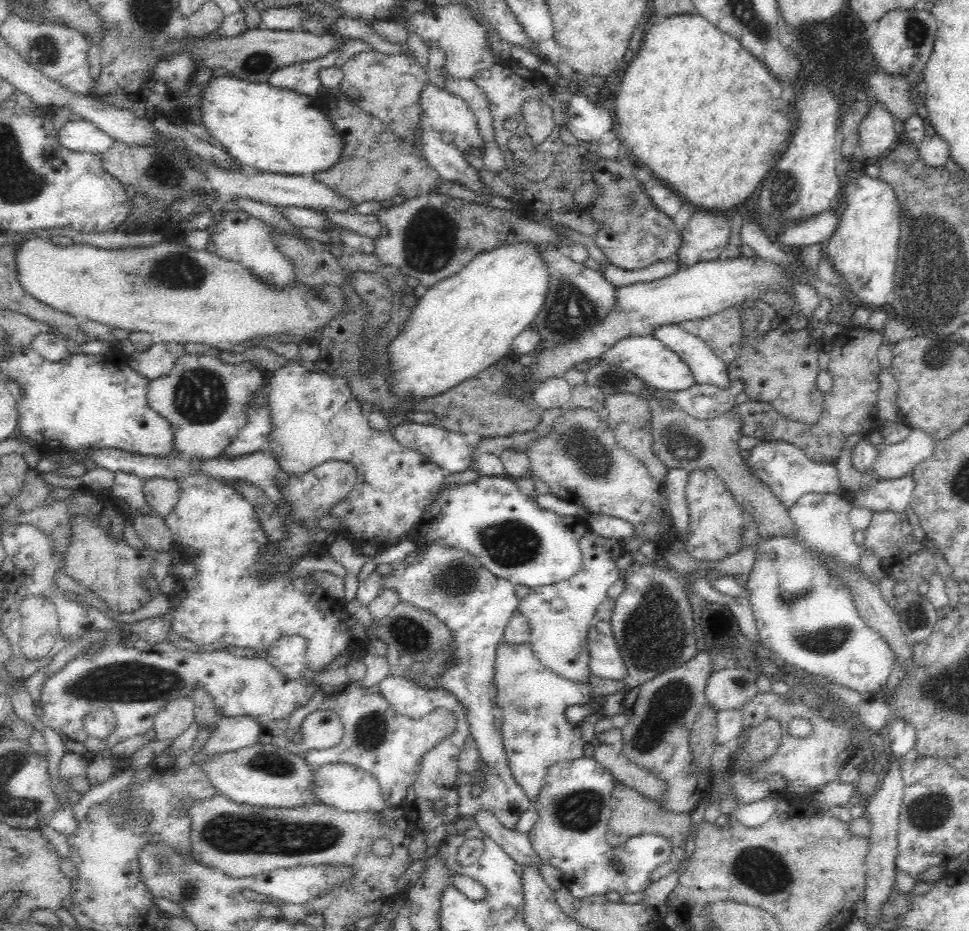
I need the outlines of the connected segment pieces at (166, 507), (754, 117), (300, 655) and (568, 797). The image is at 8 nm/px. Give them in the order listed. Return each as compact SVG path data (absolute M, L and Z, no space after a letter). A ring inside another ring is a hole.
M152 478L144 482L146 503L164 520L174 510L180 498L180 486L174 480Z
M685 13L668 16L662 24L646 30L644 46L622 76L612 114L616 114L617 138L628 144L632 154L660 180L670 182L668 188L689 198L686 206L724 213L736 209L760 186L786 150L795 129L793 111L792 104L782 100L777 78L736 37L722 32L703 16Z
M300 635L285 636L275 640L266 650L266 661L288 679L304 680L307 640Z
M580 757L560 761L552 765L545 778L538 796L532 800L538 818L527 832L530 844L541 860L560 871L560 880L564 887L571 890L574 899L582 900L590 896L605 895L616 891L620 895L632 894L647 889L650 884L648 876L661 864L668 862L673 853L671 838L654 833L651 830L630 837L624 844L612 847L605 839L605 832L612 814L611 790L614 775L596 762L594 757Z

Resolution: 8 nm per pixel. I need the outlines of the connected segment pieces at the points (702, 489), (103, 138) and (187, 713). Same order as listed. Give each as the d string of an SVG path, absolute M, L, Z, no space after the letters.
M696 468L689 472L685 489L685 499L689 510L689 527L691 533L682 540L692 557L700 562L723 560L739 552L742 534L746 530L746 521L742 507L734 496L727 491L726 484L711 468Z
M71 117L69 121L59 129L58 140L62 146L74 152L105 153L116 142L109 134L100 130L92 122Z
M191 698L166 703L157 712L152 728L153 739L171 744L195 722L195 704Z

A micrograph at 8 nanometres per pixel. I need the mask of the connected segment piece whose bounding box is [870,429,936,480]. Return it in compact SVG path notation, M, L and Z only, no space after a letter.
M911 430L910 436L898 444L886 444L880 458L871 466L880 479L898 479L910 475L920 462L932 458L936 442L922 430Z

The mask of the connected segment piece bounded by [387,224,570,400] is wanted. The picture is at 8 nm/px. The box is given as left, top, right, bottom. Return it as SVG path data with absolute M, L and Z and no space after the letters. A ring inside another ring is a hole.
M556 224L552 229L556 233L554 242L529 241L500 244L492 250L475 256L455 275L433 284L432 288L417 300L410 308L410 318L387 348L389 368L391 368L387 379L391 383L392 392L401 396L401 400L410 400L410 396L411 400L436 396L460 382L472 380L497 361L510 355L512 341L526 327L533 324L546 300L550 275L541 248L554 247L562 250L559 244L564 239L570 239L565 232L568 227Z

